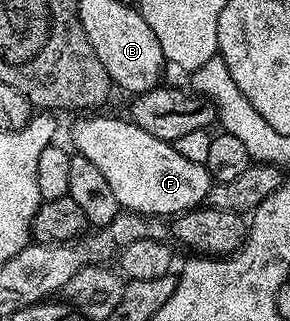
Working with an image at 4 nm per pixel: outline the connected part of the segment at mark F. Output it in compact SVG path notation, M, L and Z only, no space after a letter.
M101 113L80 118L83 120L75 127L74 150L101 169L120 208L152 217L174 217L206 200L213 180L204 164L185 161L175 146L153 137L153 133L145 133L130 118L113 119L97 114Z

